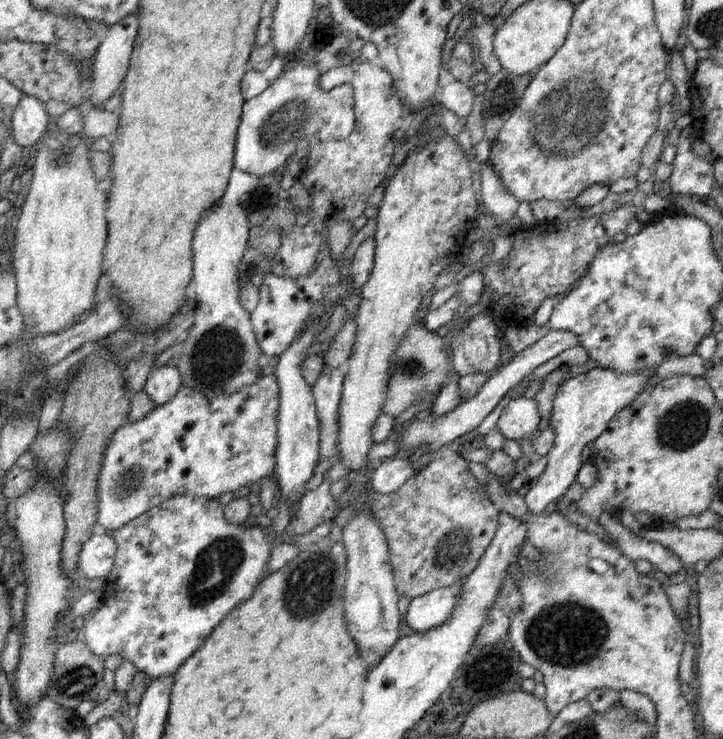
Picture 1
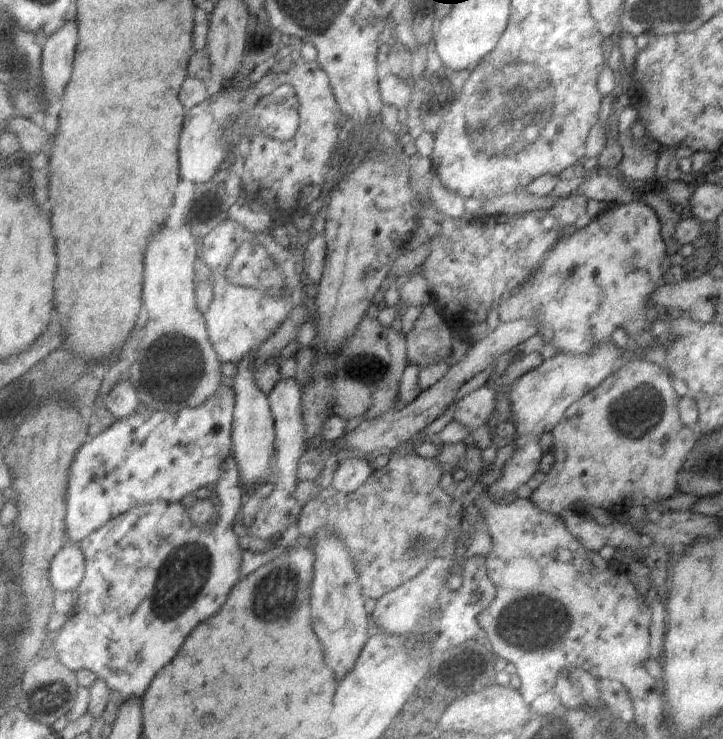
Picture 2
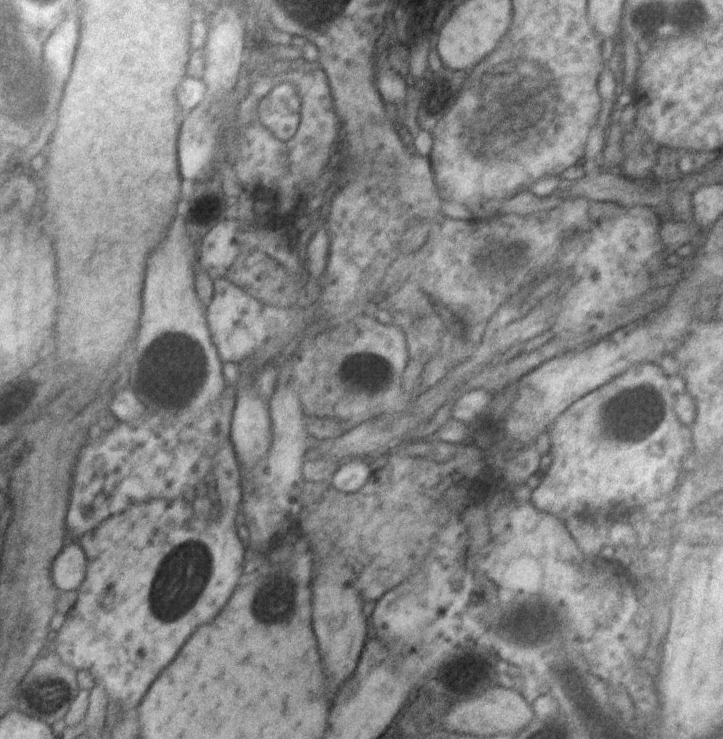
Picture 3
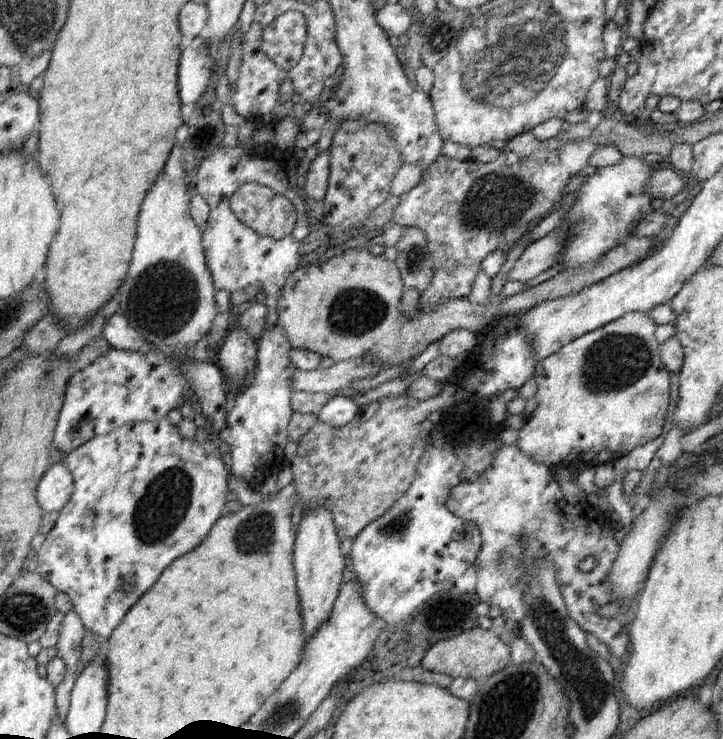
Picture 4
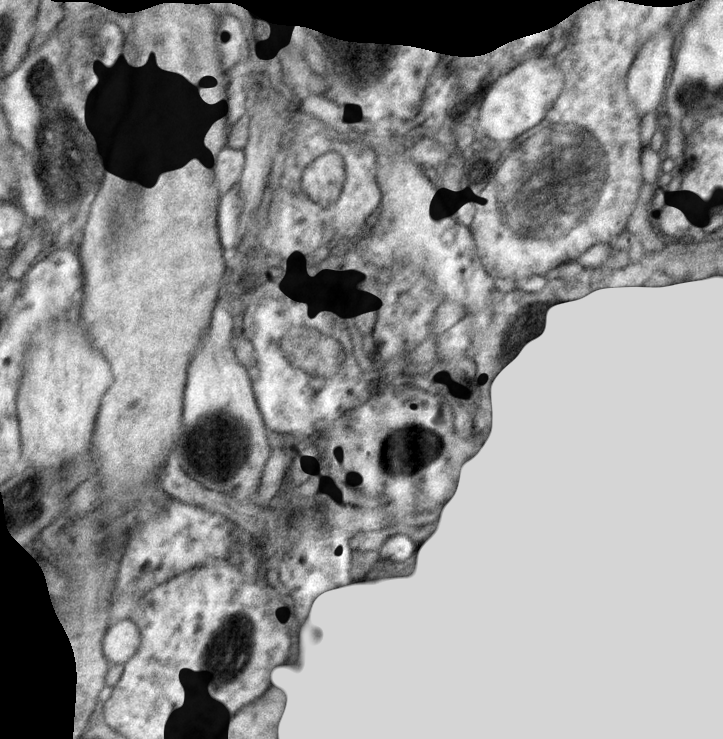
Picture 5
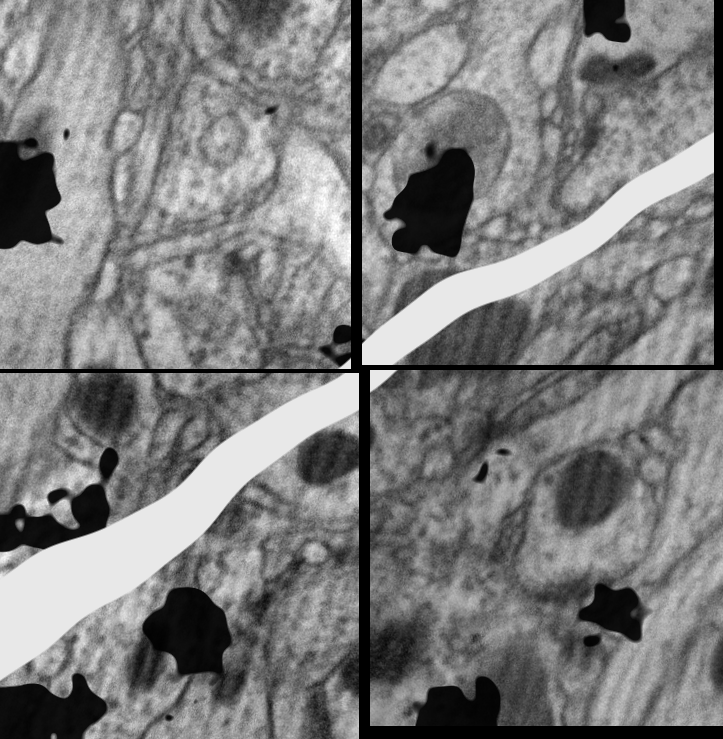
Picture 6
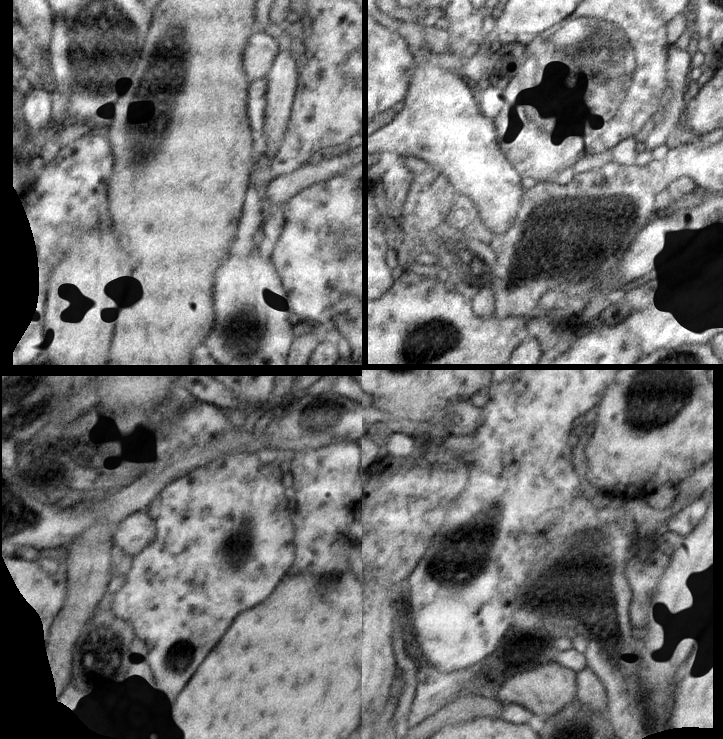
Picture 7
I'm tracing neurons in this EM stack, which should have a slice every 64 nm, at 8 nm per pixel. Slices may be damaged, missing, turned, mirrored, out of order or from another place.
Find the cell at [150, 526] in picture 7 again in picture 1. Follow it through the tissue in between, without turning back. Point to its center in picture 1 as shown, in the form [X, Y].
[96, 561]

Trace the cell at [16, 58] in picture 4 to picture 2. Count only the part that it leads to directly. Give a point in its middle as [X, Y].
[32, 138]

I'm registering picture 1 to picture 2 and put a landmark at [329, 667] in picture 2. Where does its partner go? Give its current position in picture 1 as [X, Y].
[358, 666]

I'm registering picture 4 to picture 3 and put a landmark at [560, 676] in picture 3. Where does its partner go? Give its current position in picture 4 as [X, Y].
[537, 618]

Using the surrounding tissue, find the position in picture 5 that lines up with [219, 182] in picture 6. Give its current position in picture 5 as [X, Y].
[323, 218]

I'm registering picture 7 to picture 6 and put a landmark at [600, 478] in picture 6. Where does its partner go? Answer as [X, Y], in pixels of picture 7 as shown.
[671, 382]

